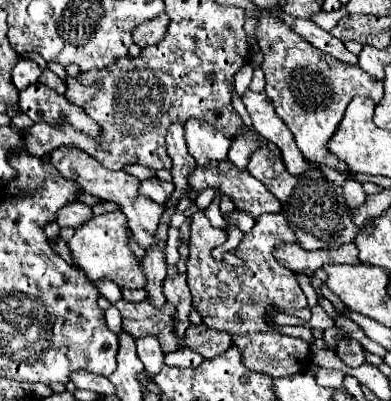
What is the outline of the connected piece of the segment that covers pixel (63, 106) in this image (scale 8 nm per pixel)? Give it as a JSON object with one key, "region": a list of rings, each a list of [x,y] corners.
{"region":[[[30,84],[30,88],[20,92],[18,98],[20,110],[26,112],[34,122],[46,122],[46,124],[58,124],[62,116],[66,116],[68,124],[74,124],[78,132],[86,132],[88,136],[102,136],[102,128],[82,112],[76,104],[70,104],[64,96],[56,94],[54,90],[46,88],[44,84]]]}

